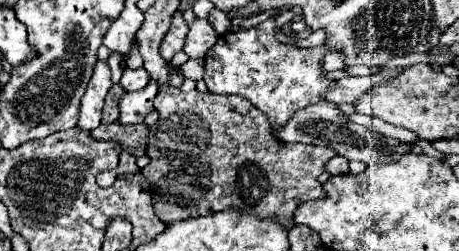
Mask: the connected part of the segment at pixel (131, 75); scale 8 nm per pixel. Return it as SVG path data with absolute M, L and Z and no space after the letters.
M124 68L122 78L120 78L120 86L124 90L140 90L148 84L148 80L150 80L150 76L148 76L146 70L142 70L142 68L138 68L138 70Z

